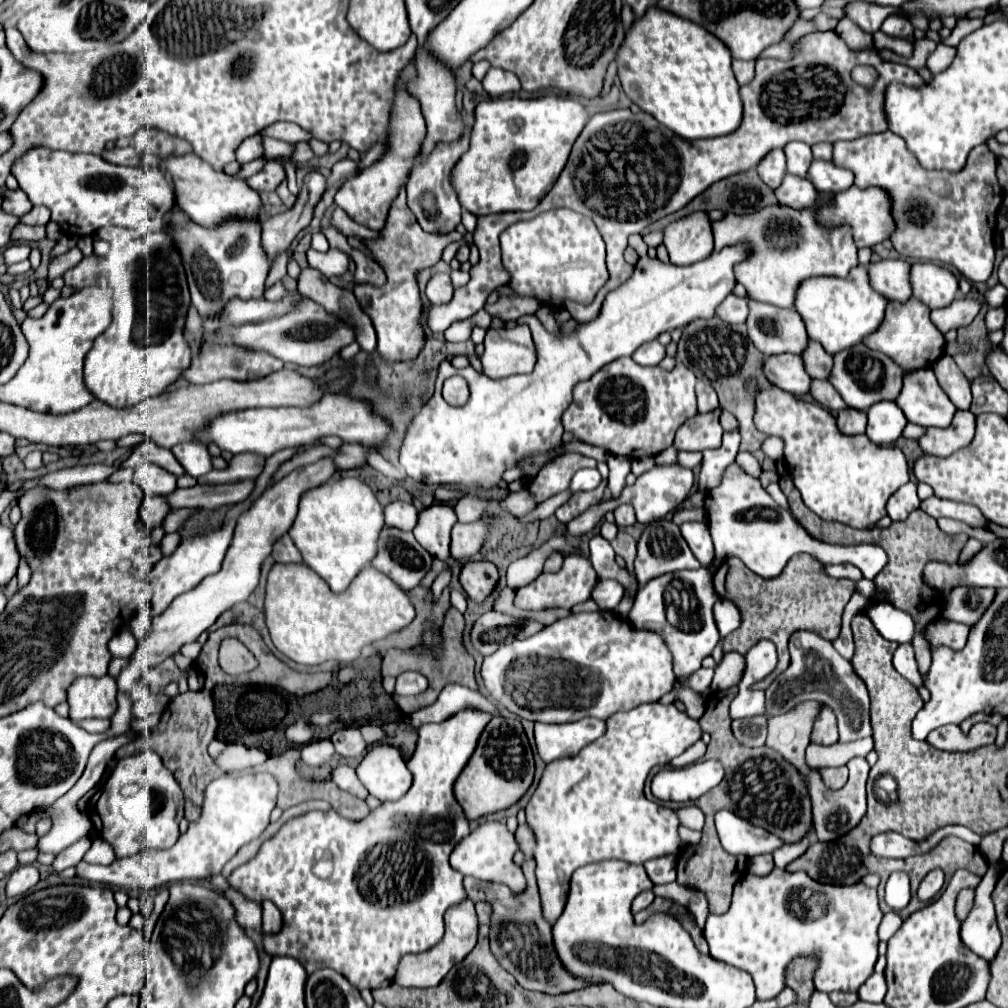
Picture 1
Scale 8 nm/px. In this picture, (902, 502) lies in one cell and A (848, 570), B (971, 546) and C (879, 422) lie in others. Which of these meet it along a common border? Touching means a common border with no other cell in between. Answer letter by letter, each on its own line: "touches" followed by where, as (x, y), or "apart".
A: apart
B: apart
C: apart

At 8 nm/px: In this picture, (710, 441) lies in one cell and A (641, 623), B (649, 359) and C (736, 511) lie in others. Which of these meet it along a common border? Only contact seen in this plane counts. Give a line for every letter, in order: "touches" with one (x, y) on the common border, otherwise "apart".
A: apart
B: apart
C: apart

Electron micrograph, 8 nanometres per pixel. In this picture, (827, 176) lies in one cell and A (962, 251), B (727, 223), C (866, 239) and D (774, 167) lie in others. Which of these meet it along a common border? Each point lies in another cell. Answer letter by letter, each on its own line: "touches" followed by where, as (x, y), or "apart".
A: touches (845, 169)
B: touches (825, 191)
C: touches (844, 189)
D: apart

